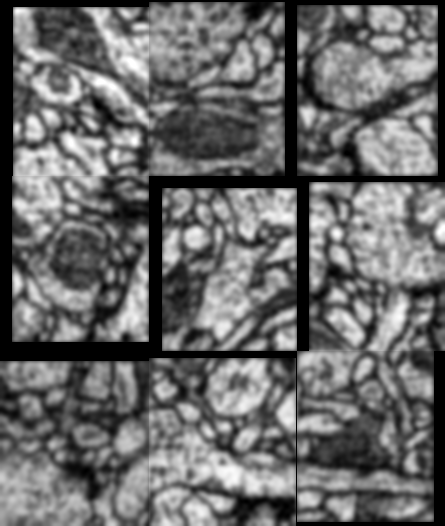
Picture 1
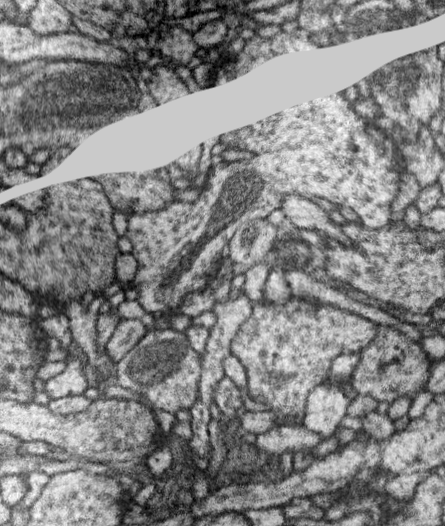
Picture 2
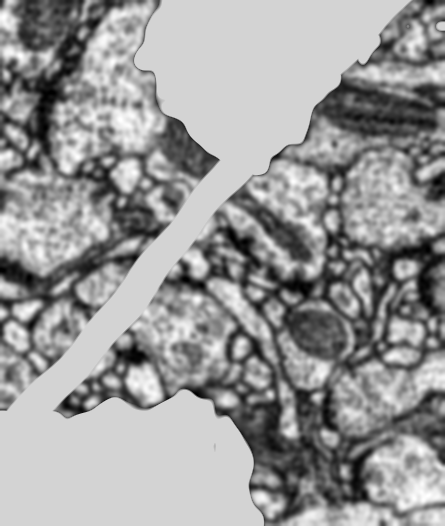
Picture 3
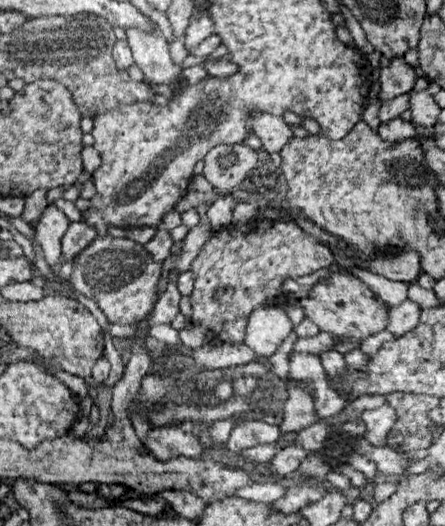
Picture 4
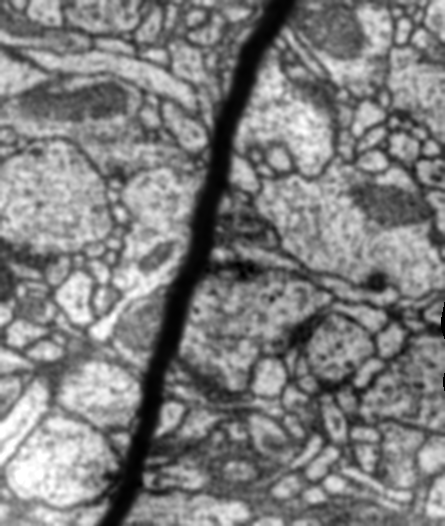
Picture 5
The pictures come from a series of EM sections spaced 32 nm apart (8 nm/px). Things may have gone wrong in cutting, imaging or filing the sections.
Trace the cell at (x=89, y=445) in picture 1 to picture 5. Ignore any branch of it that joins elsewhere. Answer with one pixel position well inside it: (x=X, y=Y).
(x=207, y=35)

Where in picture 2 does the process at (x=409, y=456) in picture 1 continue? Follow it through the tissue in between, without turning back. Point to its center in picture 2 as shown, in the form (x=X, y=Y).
(x=200, y=488)

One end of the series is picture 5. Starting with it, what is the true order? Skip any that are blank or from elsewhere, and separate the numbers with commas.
5, 4, 3, 2, 1

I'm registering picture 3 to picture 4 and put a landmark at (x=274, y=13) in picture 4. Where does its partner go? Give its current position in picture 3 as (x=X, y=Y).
(x=132, y=41)

